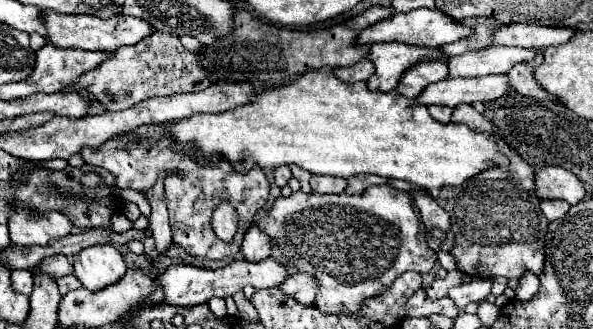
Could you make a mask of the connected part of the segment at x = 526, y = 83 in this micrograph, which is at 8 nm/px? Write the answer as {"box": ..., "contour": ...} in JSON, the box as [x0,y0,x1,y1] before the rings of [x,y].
{"box":[507,55,559,103],"contour":[[[537,55],[533,61],[527,61],[527,63],[517,63],[507,75],[511,79],[511,87],[521,93],[521,95],[527,95],[527,97],[535,97],[535,99],[543,99],[543,101],[555,101],[559,103],[555,97],[551,97],[551,93],[547,93],[533,77],[533,71],[537,65],[541,65],[541,55]]]}

